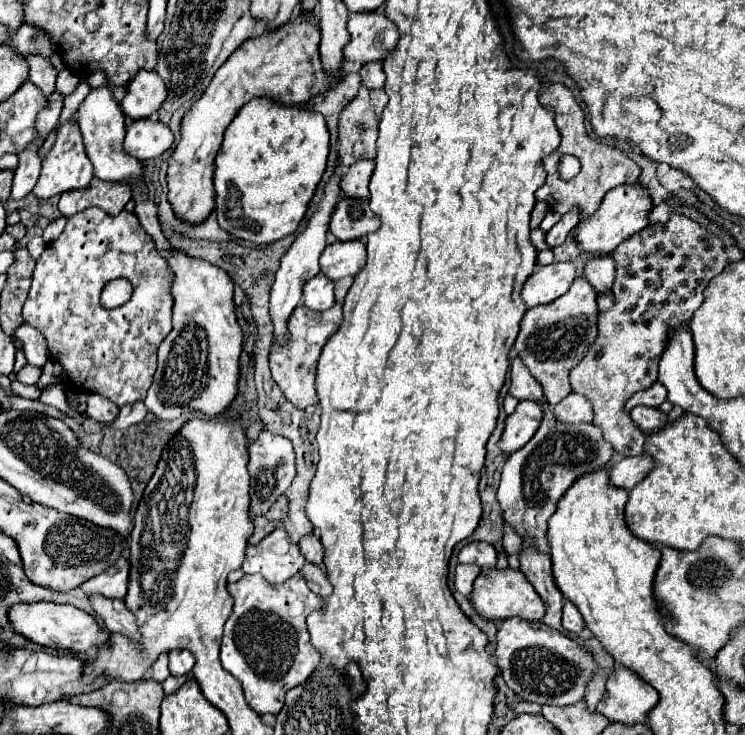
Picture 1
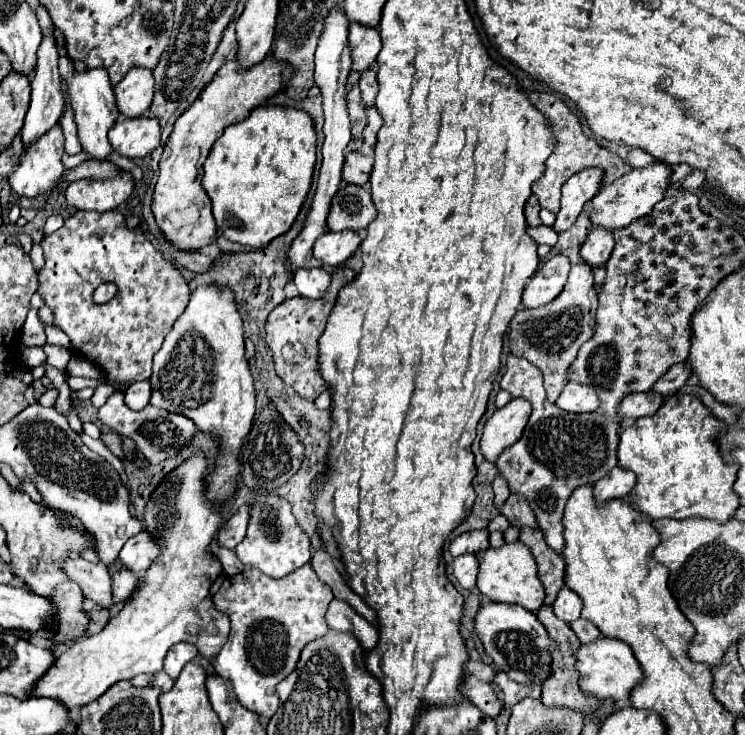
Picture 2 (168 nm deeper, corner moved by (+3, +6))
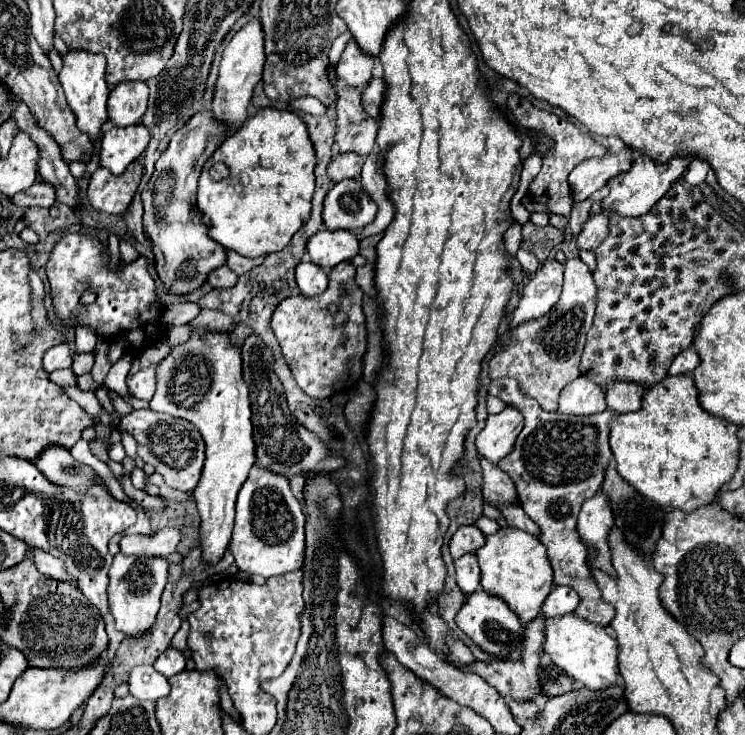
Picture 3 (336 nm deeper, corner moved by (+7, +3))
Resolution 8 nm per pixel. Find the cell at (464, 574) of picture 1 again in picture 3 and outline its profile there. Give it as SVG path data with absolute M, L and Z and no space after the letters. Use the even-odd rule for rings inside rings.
M462 555L460 559L454 561L454 567L456 567L456 581L458 581L458 587L470 595L474 593L478 587L480 587L480 569L478 569L478 561L476 561L476 555Z

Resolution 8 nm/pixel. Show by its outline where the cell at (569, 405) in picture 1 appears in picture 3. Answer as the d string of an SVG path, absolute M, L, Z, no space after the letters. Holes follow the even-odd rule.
M586 377L568 383L560 393L560 413L568 415L594 415L606 409L604 391Z

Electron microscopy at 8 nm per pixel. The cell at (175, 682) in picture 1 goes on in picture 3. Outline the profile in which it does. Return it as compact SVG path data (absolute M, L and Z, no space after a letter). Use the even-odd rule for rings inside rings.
M134 667L130 671L130 695L134 695L136 699L150 699L156 701L160 697L166 697L170 693L170 683L164 675L160 675L154 667Z

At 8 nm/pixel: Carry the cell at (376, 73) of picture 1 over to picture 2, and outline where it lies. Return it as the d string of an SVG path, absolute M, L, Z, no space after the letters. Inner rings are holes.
M372 68L362 72L362 76L360 76L360 92L362 92L362 102L366 106L374 106L374 98L376 98L376 72Z

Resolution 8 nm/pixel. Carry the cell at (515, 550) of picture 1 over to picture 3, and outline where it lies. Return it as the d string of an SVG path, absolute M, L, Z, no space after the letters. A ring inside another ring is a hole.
M506 407L498 415L488 415L486 427L476 437L478 453L496 465L514 449L514 441L522 427L524 417L516 407Z

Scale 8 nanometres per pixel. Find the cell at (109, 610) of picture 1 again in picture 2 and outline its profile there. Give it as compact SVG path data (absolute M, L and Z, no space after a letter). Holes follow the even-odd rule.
M68 558L62 564L62 570L82 588L86 598L102 606L112 606L112 580L104 562L92 564L84 558Z

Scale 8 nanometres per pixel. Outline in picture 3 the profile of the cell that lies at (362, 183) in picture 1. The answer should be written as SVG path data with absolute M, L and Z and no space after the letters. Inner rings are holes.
M340 153L328 165L328 177L338 183L344 179L360 179L364 157L358 153Z

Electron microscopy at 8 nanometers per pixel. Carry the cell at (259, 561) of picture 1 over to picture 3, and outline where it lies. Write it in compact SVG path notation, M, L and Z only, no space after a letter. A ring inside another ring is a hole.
M254 465L236 501L236 525L230 549L238 569L266 579L298 571L304 565L304 539L304 515L290 491L288 479Z

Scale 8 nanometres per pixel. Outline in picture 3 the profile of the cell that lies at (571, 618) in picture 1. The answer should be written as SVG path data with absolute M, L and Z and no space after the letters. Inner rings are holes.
M554 587L542 605L542 613L546 617L562 617L566 613L574 613L580 603L580 595L572 587Z

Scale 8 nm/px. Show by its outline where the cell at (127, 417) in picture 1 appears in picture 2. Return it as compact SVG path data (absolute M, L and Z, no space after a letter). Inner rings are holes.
M142 380L142 382L134 382L130 384L130 388L126 390L126 404L134 410L142 410L148 402L150 402L150 394L152 394L152 388L150 388L150 380Z

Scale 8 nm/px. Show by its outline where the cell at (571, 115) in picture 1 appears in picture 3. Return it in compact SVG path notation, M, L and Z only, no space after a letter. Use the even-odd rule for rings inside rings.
M510 93L506 107L508 107L508 113L516 119L516 123L520 127L532 129L532 131L542 133L544 137L550 139L550 147L544 155L542 169L528 187L528 193L530 193L532 201L536 201L540 205L546 205L546 209L550 213L568 215L568 211L570 211L570 187L568 187L568 181L566 181L568 173L586 159L600 159L606 153L606 149L600 143L596 145L596 141L592 141L584 133L580 133L580 129L574 123L570 123L568 119L562 119L562 117L550 113L550 111L534 107L526 97L518 97L518 93Z

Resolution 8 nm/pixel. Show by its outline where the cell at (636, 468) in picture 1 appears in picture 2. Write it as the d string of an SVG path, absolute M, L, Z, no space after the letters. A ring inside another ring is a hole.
M616 466L614 470L610 470L610 474L602 480L598 480L592 490L594 490L594 498L598 502L598 506L604 506L606 502L614 500L614 498L626 498L630 496L632 488L634 488L636 476L620 466Z

